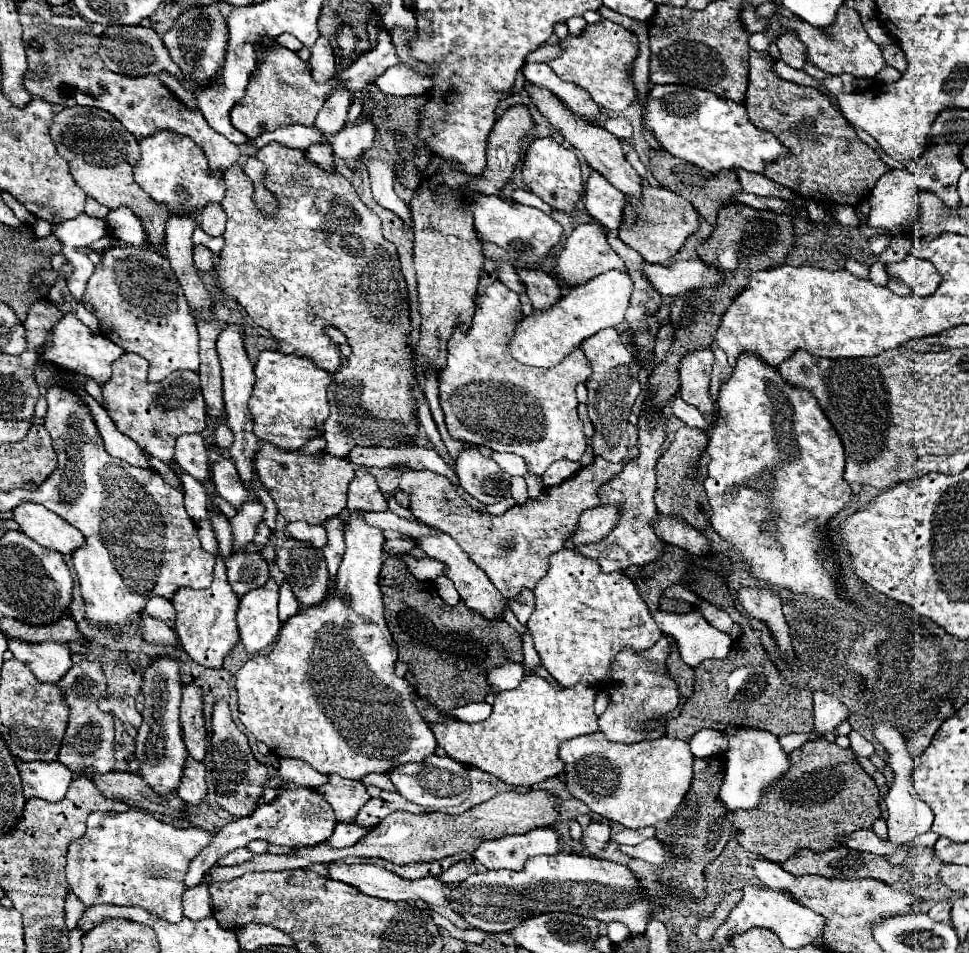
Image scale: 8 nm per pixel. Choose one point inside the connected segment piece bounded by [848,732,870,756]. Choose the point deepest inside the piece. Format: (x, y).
(857, 742)

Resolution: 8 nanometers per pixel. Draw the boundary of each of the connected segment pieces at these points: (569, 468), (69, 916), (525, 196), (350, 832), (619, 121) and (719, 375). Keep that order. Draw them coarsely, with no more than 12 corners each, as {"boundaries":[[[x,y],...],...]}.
{"boundaries":[[[572,460],[554,462],[542,476],[544,486],[554,486],[574,476],[582,466]],[[74,894],[66,898],[66,928],[76,928],[84,904]],[[514,190],[512,200],[534,206],[550,214],[546,202],[538,200],[530,190]],[[338,822],[328,842],[332,848],[356,844],[370,828]],[[608,118],[602,128],[620,140],[632,138],[626,118]],[[716,340],[710,348],[714,352],[712,366],[712,400],[718,398],[718,384],[732,374],[724,350]]]}

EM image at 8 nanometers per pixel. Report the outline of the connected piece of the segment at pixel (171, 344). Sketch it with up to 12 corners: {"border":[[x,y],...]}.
{"border":[[102,252],[82,304],[148,360],[198,370],[198,330],[168,258]]}

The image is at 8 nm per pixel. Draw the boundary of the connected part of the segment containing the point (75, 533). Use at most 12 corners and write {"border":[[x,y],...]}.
{"border":[[42,504],[14,510],[20,532],[44,548],[72,554],[82,532]]}

